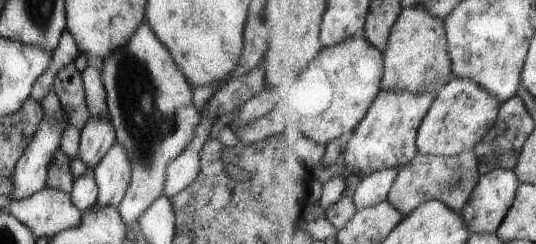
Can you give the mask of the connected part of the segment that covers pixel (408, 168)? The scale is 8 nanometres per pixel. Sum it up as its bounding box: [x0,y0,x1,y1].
[388,151,480,218]

